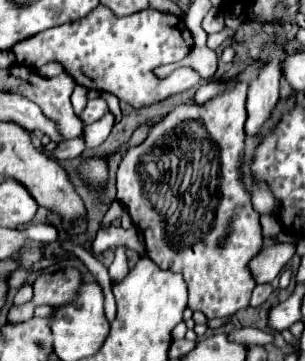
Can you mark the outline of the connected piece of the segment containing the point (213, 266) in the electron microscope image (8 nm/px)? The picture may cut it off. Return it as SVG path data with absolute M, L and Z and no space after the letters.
M238 83L234 89L228 89L220 95L216 95L216 99L204 103L204 105L178 105L174 107L160 123L152 125L148 131L148 137L140 143L134 145L126 151L124 159L120 161L118 173L116 173L116 189L118 189L118 201L126 207L126 211L130 213L134 225L142 231L144 241L146 241L146 253L148 257L162 269L170 269L170 271L178 271L184 275L184 281L188 283L188 307L192 311L202 311L208 319L214 317L228 317L234 315L238 309L244 309L250 305L250 297L252 297L252 289L254 289L254 279L252 273L248 273L248 263L256 257L256 253L260 253L264 239L262 239L262 225L260 225L260 213L254 211L252 201L250 201L250 193L244 185L242 179L242 161L244 161L244 139L246 139L246 131L244 131L244 123L246 123L246 93L248 93L248 85L246 83Z

